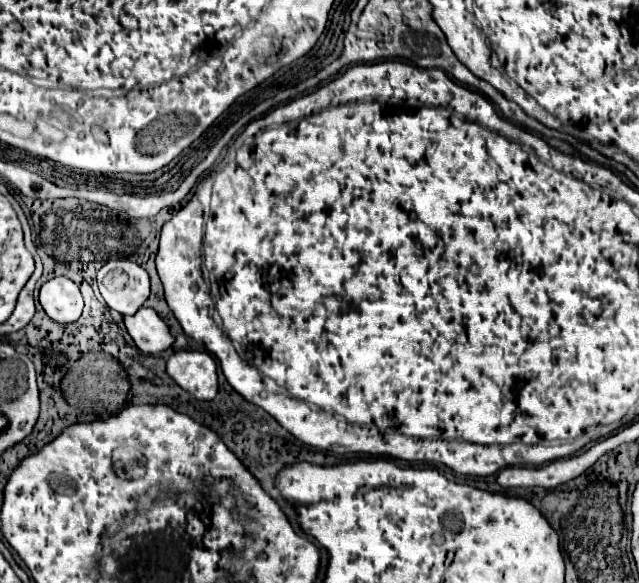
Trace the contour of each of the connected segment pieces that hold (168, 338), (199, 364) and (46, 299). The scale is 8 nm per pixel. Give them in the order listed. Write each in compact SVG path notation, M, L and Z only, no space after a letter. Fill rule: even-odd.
M140 308L136 314L124 316L124 324L128 334L144 354L164 352L174 342L168 326L152 308Z
M178 350L168 358L168 376L198 400L212 400L218 394L216 362L208 352Z
M58 276L42 284L40 304L54 322L68 324L80 318L84 300L82 300L80 288L70 278Z

